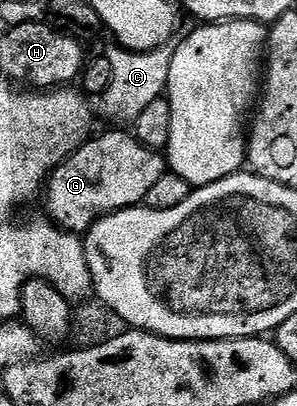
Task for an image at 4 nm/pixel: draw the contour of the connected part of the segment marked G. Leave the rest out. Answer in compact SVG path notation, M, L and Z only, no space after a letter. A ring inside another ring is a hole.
M133 132L91 136L50 172L44 186L45 216L68 233L85 235L101 217L141 206L148 190L166 172L167 158L157 149L144 147L144 143L134 138Z

